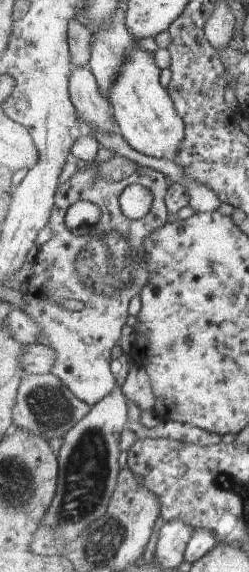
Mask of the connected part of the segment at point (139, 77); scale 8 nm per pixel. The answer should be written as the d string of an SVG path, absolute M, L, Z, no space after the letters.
M136 41L131 56L119 69L118 79L111 85L109 102L119 132L130 147L148 156L174 161L182 149L185 121L177 113L169 90L160 83L160 70L154 52L144 51Z

